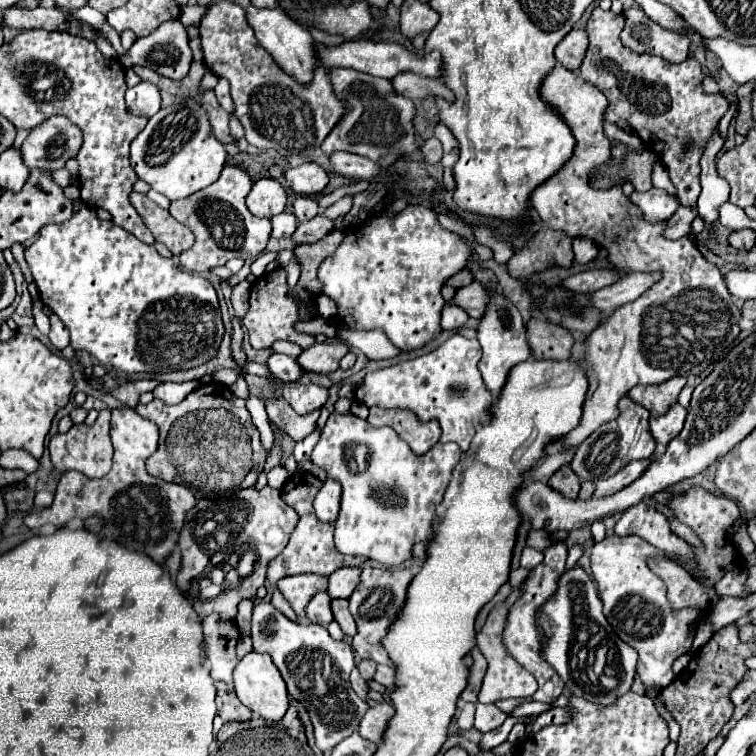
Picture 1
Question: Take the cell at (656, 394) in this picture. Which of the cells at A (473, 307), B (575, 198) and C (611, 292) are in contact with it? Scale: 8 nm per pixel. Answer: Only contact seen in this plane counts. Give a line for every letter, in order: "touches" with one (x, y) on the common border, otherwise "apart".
A: apart
B: touches (658, 383)
C: apart

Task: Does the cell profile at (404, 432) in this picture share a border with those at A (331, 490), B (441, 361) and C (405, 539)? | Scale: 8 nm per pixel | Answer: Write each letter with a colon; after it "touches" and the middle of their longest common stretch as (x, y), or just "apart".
A: apart
B: touches (414, 416)
C: touches (401, 437)

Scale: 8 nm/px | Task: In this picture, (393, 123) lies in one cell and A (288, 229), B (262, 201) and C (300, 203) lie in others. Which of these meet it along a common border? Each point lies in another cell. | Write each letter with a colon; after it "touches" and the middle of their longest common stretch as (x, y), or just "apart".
A: apart
B: apart
C: apart

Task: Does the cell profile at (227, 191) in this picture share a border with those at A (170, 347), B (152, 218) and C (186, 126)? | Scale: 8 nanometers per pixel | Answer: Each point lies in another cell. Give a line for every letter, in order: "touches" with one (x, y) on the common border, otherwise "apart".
A: touches (190, 271)
B: touches (190, 232)
C: touches (206, 185)

